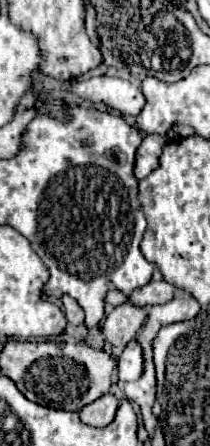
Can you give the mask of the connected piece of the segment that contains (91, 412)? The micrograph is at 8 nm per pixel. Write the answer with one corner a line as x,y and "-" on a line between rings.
106,393
100,399
96,399
94,403
86,405
80,411
80,419
82,419
82,423
86,423
90,427
106,427
114,421
118,405
120,405
120,401
112,393

